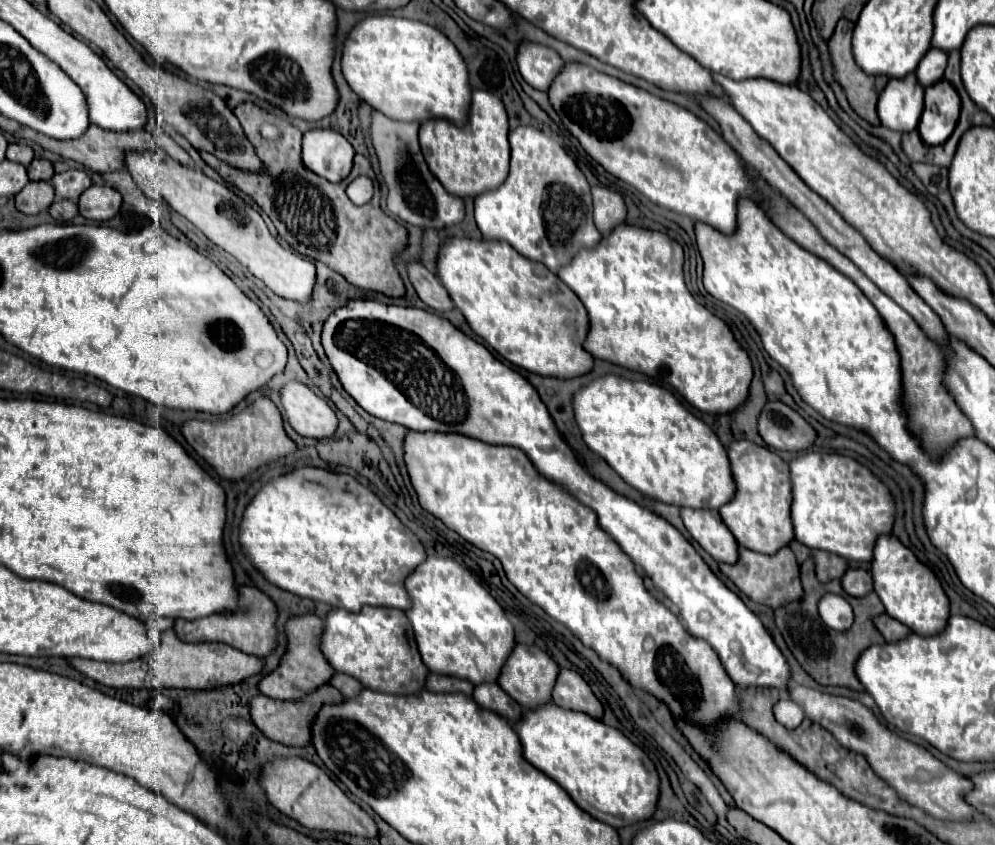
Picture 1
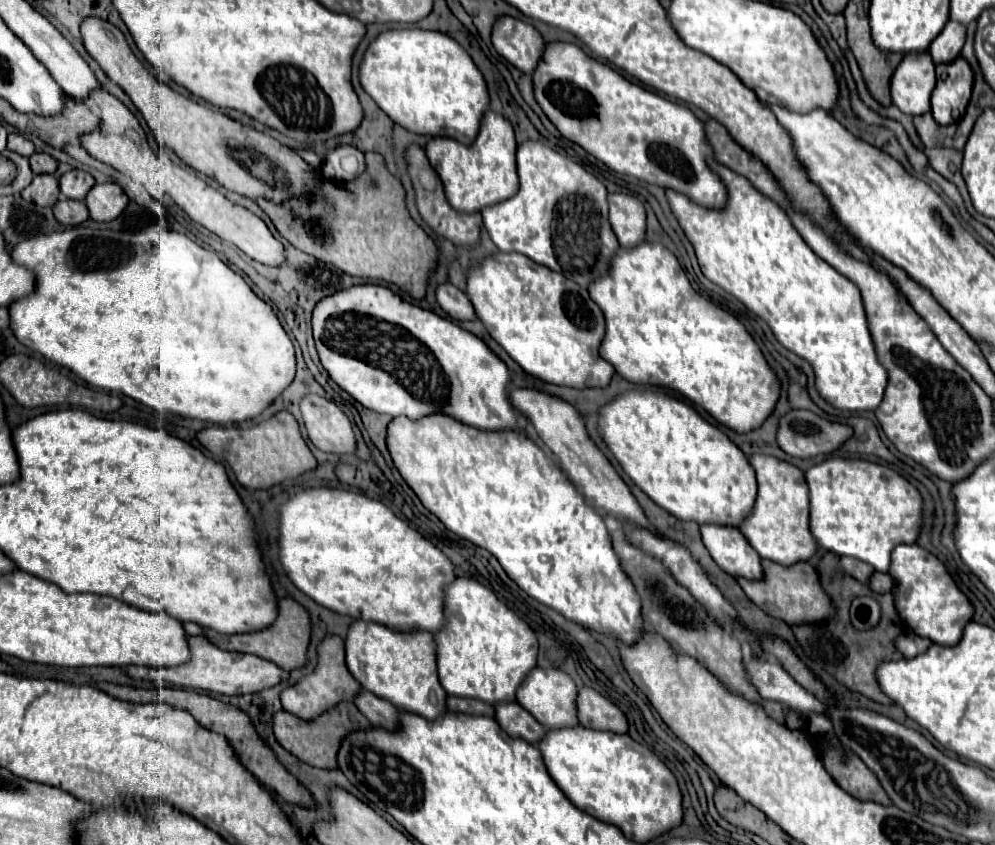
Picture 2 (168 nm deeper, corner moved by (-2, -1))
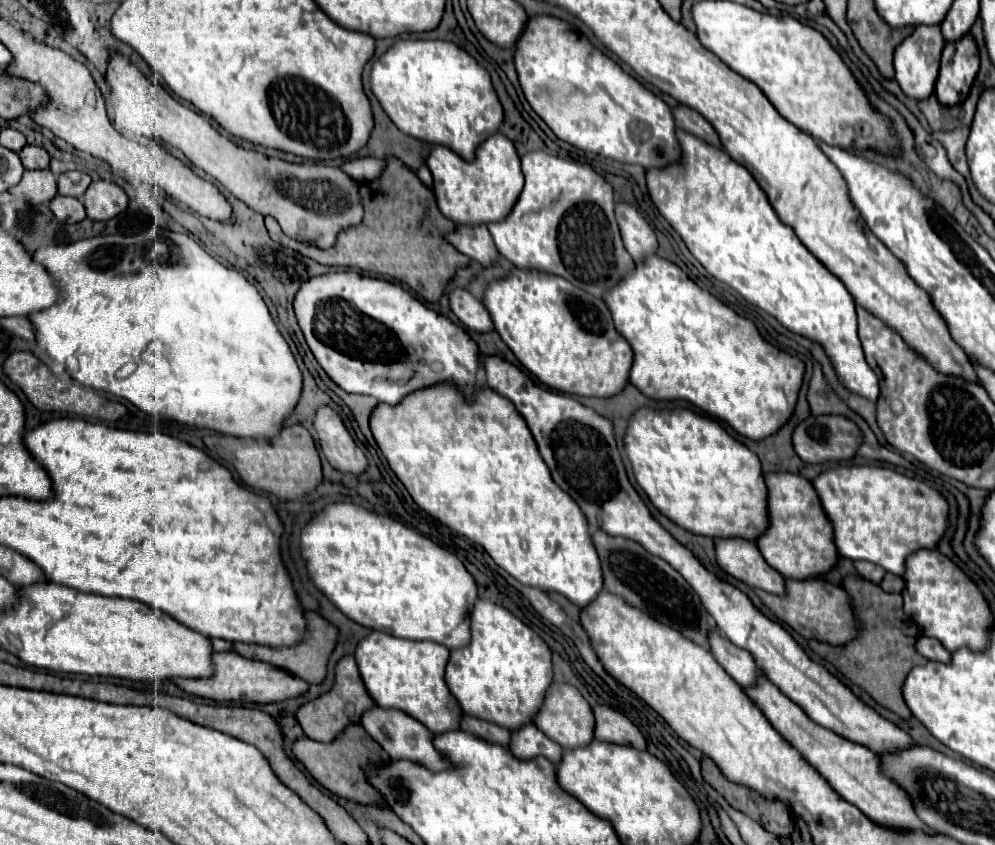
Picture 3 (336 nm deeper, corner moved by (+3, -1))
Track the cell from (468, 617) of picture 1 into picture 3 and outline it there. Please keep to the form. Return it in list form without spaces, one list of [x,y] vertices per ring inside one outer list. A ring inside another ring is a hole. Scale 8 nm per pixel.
[[[478,599],[472,609],[472,643],[470,647],[454,649],[446,667],[446,683],[452,695],[458,699],[462,711],[466,715],[480,715],[490,723],[500,723],[500,727],[508,727],[510,731],[518,731],[520,727],[534,721],[544,703],[544,695],[552,685],[552,679],[554,671],[550,647],[504,607],[494,605],[486,599]]]

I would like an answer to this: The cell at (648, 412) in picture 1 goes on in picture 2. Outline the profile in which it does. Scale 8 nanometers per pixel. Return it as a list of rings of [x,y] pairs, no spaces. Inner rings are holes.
[[[633,389],[619,393],[613,401],[599,409],[597,431],[631,481],[677,519],[695,521],[699,525],[739,525],[755,503],[755,475],[739,447],[731,443],[723,431],[707,423],[691,405],[673,399],[663,391]]]

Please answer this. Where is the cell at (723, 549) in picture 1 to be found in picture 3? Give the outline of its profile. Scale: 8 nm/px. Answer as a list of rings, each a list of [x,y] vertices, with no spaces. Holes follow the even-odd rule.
[[[714,539],[716,541],[716,559],[718,565],[746,583],[748,587],[764,589],[774,595],[784,595],[784,577],[772,569],[756,543],[744,539]]]

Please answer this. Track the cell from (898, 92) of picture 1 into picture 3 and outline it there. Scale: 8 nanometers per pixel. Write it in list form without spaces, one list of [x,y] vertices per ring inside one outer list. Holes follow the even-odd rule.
[[[940,25],[936,27],[916,27],[914,33],[904,39],[896,47],[894,53],[894,67],[896,67],[896,81],[904,89],[908,97],[914,99],[926,99],[934,91],[934,83],[938,77],[938,67],[940,67],[940,53],[944,49],[944,37],[940,35]]]

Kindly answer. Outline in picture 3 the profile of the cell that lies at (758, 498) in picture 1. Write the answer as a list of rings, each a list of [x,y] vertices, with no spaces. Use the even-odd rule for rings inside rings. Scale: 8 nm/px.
[[[770,473],[766,485],[770,527],[756,541],[764,559],[786,579],[812,579],[812,575],[828,573],[840,555],[832,539],[832,523],[828,523],[812,483],[794,473]]]

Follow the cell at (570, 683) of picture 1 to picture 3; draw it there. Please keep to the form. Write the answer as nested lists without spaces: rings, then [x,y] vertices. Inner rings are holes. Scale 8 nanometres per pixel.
[[[596,705],[594,717],[596,717],[596,739],[598,741],[626,745],[626,747],[634,747],[640,751],[646,749],[646,739],[642,737],[638,727],[622,713],[614,711],[608,705]]]

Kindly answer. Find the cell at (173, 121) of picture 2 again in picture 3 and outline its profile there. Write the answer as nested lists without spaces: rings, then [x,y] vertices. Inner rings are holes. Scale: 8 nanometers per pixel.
[[[112,55],[106,81],[110,83],[116,99],[114,125],[118,131],[138,131],[146,137],[154,135],[162,143],[178,147],[180,151],[184,151],[190,163],[210,173],[236,199],[248,203],[248,207],[252,207],[254,211],[262,213],[264,217],[274,217],[280,223],[282,231],[300,243],[328,249],[336,243],[336,235],[342,229],[348,229],[362,221],[364,209],[358,193],[358,181],[346,175],[342,169],[314,163],[294,165],[256,151],[244,151],[228,137],[220,135],[208,123],[208,119],[184,107],[162,87],[154,87],[150,81],[138,81],[144,79],[144,75],[138,73],[140,71],[136,71],[136,67],[130,65],[122,55]]]

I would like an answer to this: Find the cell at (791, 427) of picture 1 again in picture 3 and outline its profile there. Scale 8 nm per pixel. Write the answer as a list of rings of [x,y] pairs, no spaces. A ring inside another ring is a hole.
[[[820,415],[814,419],[808,417],[806,421],[802,421],[792,435],[792,443],[794,449],[798,453],[798,457],[806,463],[826,463],[826,461],[844,461],[844,459],[852,459],[862,443],[862,431],[860,427],[850,421],[848,417],[842,415]]]

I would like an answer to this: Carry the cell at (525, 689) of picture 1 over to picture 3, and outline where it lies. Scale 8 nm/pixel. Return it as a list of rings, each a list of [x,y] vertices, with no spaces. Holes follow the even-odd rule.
[[[552,683],[544,705],[540,709],[540,713],[534,719],[534,725],[552,741],[556,741],[562,749],[572,749],[572,747],[586,747],[594,735],[592,735],[592,727],[594,727],[594,715],[592,715],[592,707],[588,705],[588,701],[580,695],[580,691],[572,685],[566,683]]]

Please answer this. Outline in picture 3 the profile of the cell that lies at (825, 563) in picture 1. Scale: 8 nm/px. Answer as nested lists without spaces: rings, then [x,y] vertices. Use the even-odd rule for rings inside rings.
[[[856,561],[856,571],[858,571],[864,579],[868,579],[868,581],[872,581],[872,583],[880,583],[882,577],[886,575],[886,571],[884,571],[882,567],[872,565],[872,563],[868,563],[868,561]]]

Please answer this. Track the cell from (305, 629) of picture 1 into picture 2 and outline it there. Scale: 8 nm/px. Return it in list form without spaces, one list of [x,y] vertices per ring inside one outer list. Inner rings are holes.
[[[337,635],[325,637],[319,643],[317,655],[319,655],[319,663],[317,663],[315,671],[311,675],[305,675],[303,679],[299,679],[293,687],[287,687],[281,691],[283,709],[301,719],[315,719],[319,713],[331,709],[335,703],[353,699],[361,691],[359,683],[353,679],[353,675],[345,667],[345,647],[343,647],[341,637],[337,637]]]

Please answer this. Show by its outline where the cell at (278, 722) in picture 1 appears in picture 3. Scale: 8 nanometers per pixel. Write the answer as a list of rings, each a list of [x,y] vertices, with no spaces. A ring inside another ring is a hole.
[[[350,725],[336,741],[332,743],[316,743],[308,737],[300,739],[294,743],[294,755],[296,759],[300,759],[304,763],[304,767],[310,771],[310,775],[322,785],[326,787],[328,791],[336,793],[338,797],[344,797],[348,801],[354,801],[354,803],[362,803],[362,805],[386,805],[380,791],[376,791],[366,775],[364,775],[364,765],[378,765],[378,763],[384,763],[388,765],[392,759],[382,751],[380,745],[374,743],[374,739],[364,731],[362,725]],[[364,741],[366,741],[366,747],[364,747]],[[364,751],[366,751],[366,759],[364,759]]]

